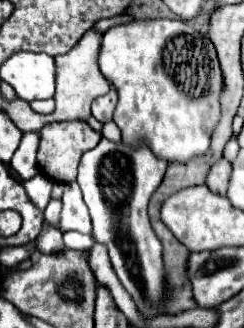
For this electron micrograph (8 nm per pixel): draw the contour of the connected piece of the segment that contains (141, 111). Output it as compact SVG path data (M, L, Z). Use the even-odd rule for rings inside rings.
M135 19L115 25L103 35L97 63L101 73L117 87L119 101L113 121L121 129L125 143L135 145L139 141L147 141L153 153L165 161L187 161L197 153L207 151L211 129L215 127L215 121L219 121L221 85L219 61L207 35L201 35L181 19Z

